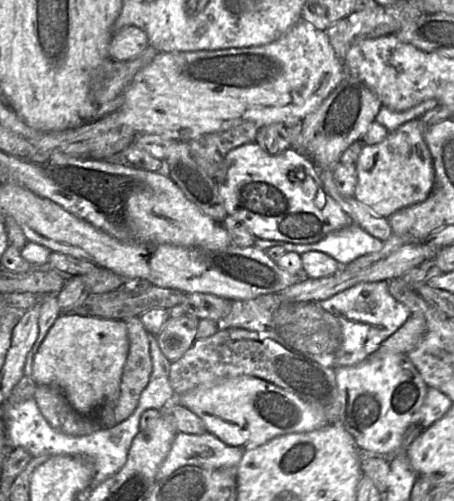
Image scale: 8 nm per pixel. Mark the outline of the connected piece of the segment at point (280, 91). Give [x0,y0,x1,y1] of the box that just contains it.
[118,18,346,142]

